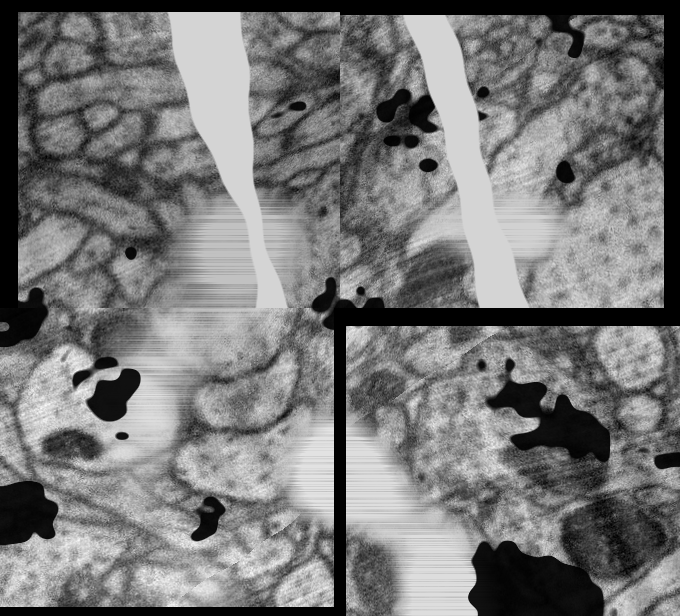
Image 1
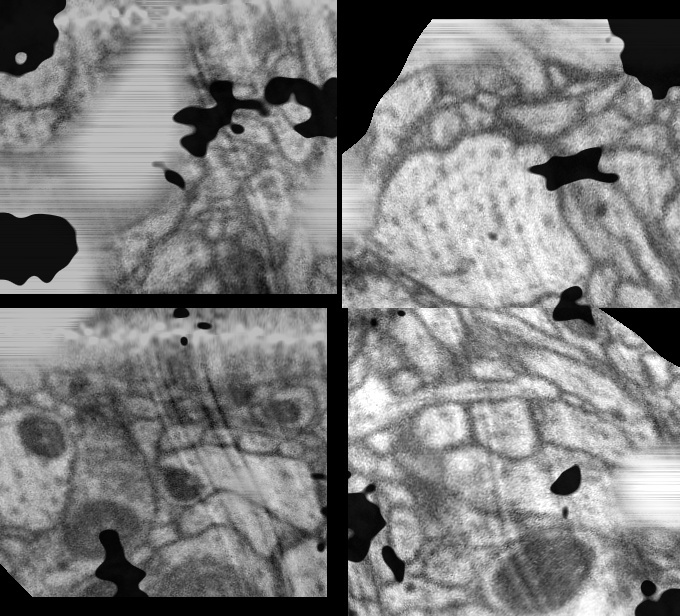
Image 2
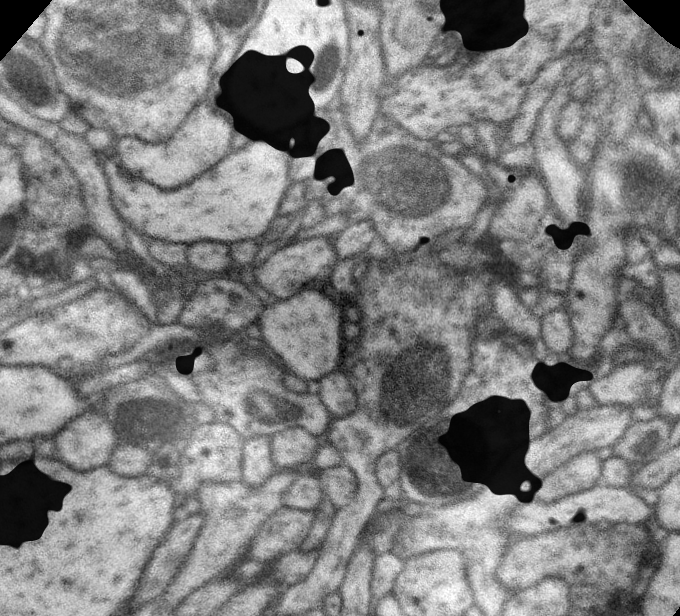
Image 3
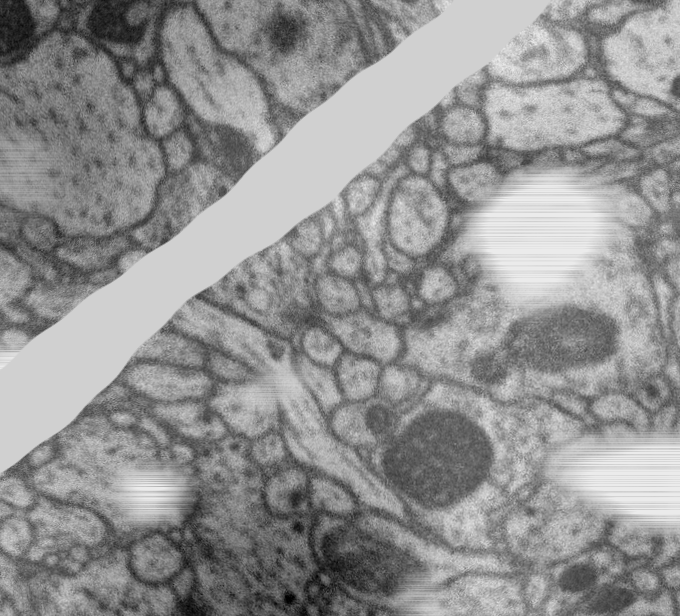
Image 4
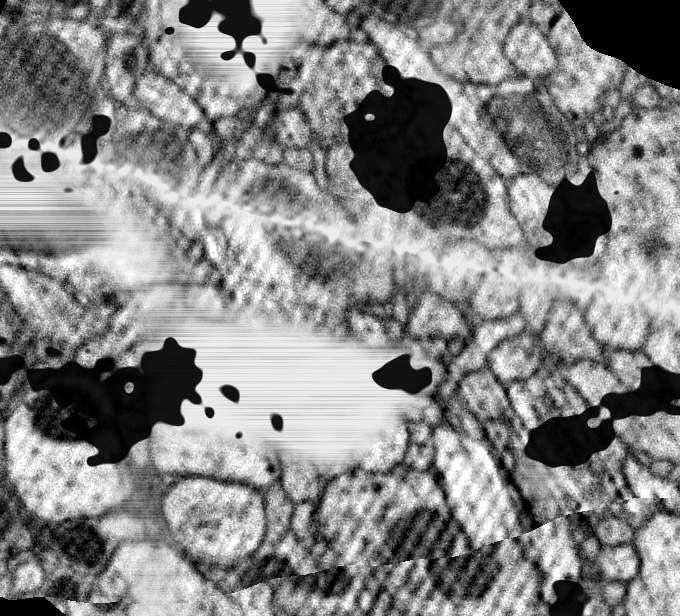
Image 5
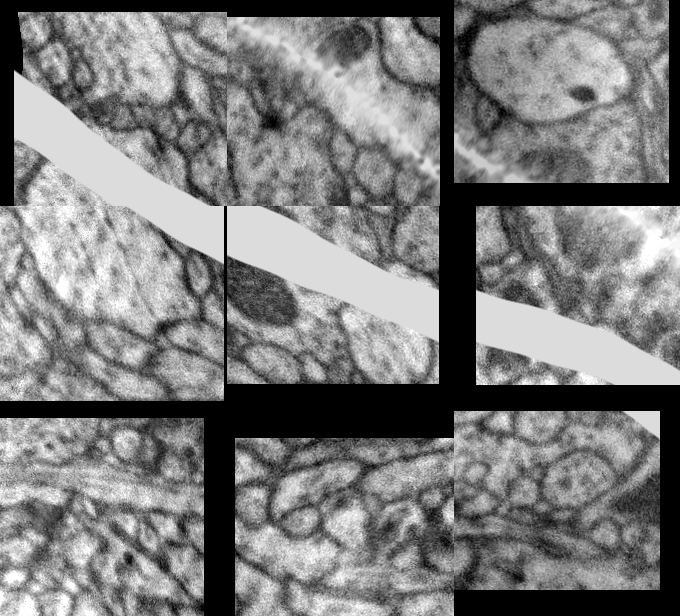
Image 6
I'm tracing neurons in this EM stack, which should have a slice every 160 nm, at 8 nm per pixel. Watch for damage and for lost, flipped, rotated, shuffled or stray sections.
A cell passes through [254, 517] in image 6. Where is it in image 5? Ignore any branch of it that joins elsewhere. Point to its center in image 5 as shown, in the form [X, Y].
[490, 299]

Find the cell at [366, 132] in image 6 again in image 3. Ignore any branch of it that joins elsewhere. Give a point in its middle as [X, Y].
[239, 198]

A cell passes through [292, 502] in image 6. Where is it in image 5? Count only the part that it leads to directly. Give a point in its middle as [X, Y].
[368, 329]

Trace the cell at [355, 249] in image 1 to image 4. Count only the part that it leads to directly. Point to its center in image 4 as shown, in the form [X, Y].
[360, 196]

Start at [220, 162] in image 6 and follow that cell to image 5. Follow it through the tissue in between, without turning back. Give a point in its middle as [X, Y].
[619, 562]

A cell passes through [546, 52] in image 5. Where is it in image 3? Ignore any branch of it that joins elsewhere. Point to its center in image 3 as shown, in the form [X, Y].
[545, 603]

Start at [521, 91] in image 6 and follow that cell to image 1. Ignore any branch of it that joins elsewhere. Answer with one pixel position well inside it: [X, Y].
[76, 415]

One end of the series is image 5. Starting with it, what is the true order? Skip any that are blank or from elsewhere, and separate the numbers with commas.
5, 4, 1, 3, 2, 6

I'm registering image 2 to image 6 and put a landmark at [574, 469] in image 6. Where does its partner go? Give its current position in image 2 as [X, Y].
[297, 113]

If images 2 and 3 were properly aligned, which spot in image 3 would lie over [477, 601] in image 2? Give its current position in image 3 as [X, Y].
[399, 443]

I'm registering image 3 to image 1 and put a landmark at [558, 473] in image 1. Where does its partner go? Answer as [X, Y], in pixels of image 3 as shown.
[433, 380]

